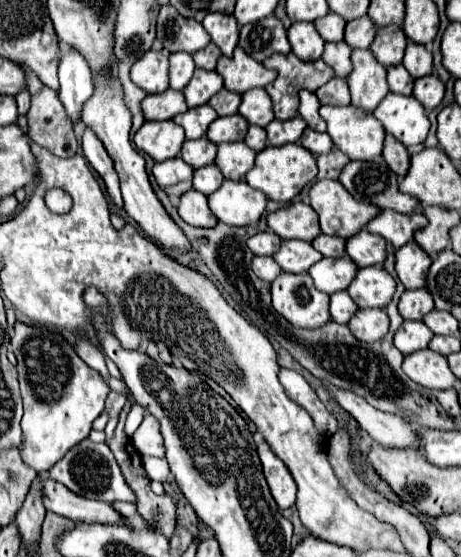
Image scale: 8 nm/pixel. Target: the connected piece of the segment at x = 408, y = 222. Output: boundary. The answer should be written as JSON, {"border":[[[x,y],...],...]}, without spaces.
{"border":[[[391,209],[381,211],[373,221],[367,223],[367,229],[375,235],[385,237],[393,247],[403,247],[407,241],[413,239],[413,233],[417,229],[423,229],[427,225],[427,217],[421,211],[415,211],[411,215],[403,215]]]}

